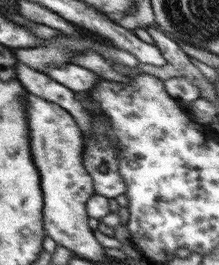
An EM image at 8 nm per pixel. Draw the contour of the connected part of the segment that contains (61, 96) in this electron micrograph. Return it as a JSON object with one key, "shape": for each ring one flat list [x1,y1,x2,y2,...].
{"shape":[[18,62,16,74,20,83,25,87,28,93,42,97,44,101,50,103,58,103,60,107,66,109,78,124,78,127,83,132,83,135,90,136,92,130,92,115,84,109,84,105,78,101,76,92,68,89,66,85,54,81,48,74,40,73,30,69,22,62]]}

